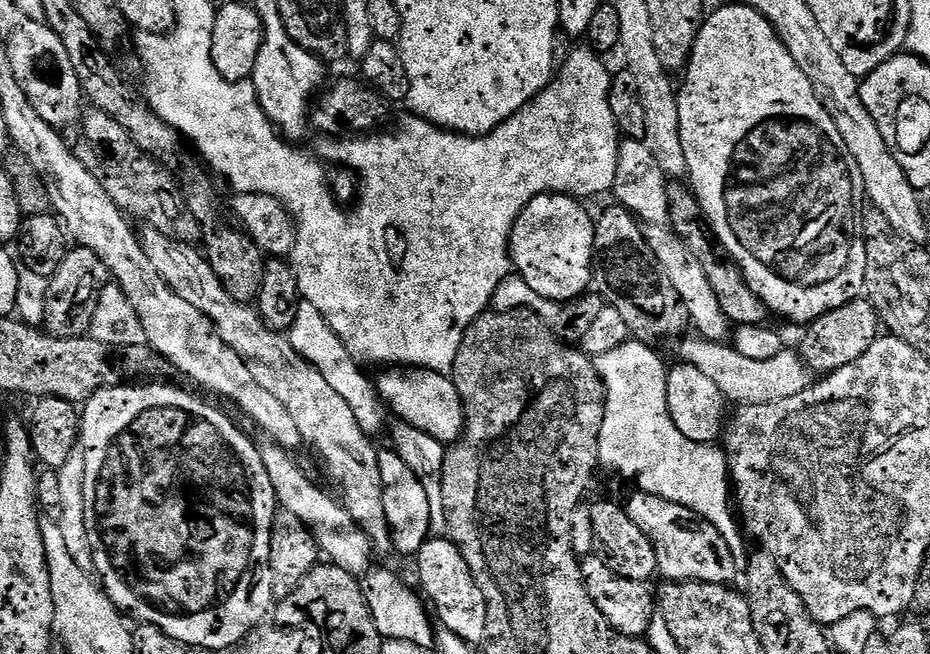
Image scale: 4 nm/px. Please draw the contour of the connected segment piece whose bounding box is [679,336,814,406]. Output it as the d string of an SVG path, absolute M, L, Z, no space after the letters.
M700 336L683 339L680 346L680 358L683 363L695 366L702 373L716 378L725 392L725 397L737 405L758 405L781 398L794 397L806 390L814 382L814 375L804 365L798 353L791 348L783 349L774 358L768 360L752 360L742 356L735 347L725 343L712 342Z

